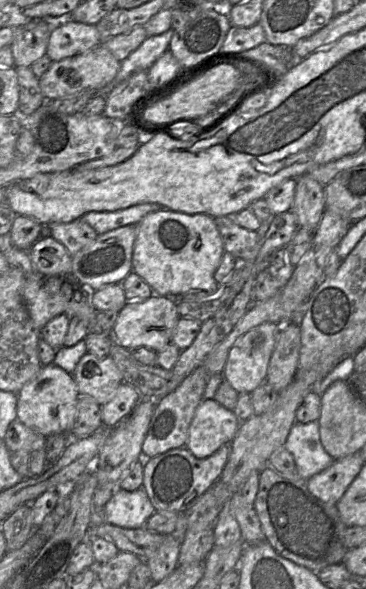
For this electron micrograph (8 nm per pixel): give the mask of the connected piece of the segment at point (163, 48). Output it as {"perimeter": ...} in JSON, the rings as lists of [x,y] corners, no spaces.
{"perimeter":[[[170,28],[162,34],[148,36],[134,52],[121,61],[114,83],[122,82],[135,72],[148,70],[163,53],[169,50],[173,33],[174,30]]]}

